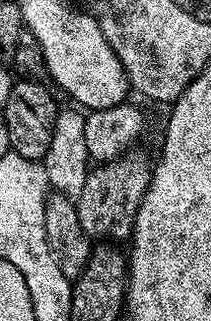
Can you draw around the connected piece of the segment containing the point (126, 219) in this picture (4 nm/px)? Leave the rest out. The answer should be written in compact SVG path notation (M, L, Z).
M124 155L116 160L99 163L88 172L85 187L75 201L77 219L81 221L83 232L92 239L103 243L126 242L135 230L135 216L143 202L145 191L151 185L150 164L138 161L132 155Z

